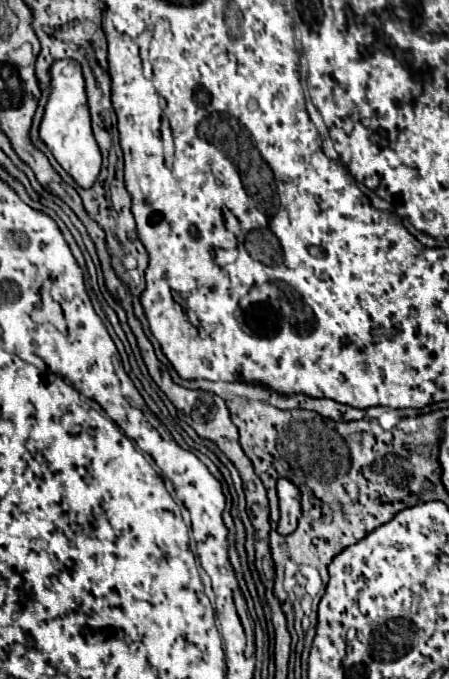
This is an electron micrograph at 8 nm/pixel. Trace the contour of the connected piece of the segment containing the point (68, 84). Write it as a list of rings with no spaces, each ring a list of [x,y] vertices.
[[[60,59],[50,67],[50,95],[40,123],[40,141],[50,149],[54,159],[64,167],[64,171],[82,187],[90,189],[100,173],[100,149],[92,135],[92,123],[88,119],[88,105],[84,99],[84,77],[76,61]]]

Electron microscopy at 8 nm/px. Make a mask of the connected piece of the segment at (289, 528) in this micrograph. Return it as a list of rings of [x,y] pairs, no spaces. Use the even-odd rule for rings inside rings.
[[[278,479],[276,495],[280,507],[280,521],[276,531],[280,535],[290,535],[296,529],[300,517],[300,491],[296,491],[296,485],[288,483],[288,479]]]

